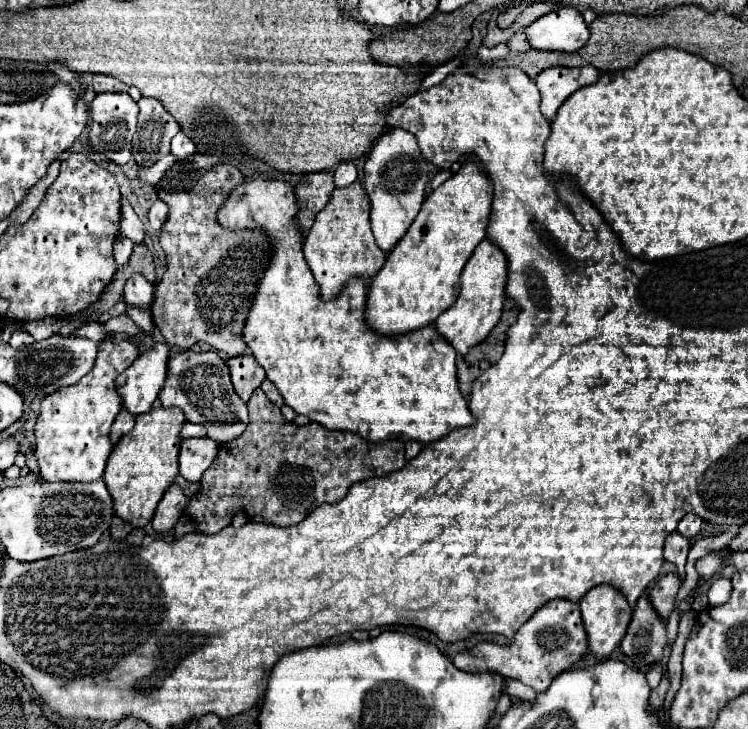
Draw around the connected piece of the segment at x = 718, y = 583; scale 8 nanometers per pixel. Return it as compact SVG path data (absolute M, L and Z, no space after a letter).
M720 577L712 583L710 591L708 591L708 599L710 599L710 605L712 607L718 607L718 605L724 605L730 601L730 595L732 595L732 581L728 577Z

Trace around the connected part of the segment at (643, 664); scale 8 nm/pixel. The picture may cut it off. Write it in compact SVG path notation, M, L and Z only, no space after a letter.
M648 593L638 599L626 637L622 639L622 651L636 663L638 669L646 669L658 663L666 645L666 621L652 607Z

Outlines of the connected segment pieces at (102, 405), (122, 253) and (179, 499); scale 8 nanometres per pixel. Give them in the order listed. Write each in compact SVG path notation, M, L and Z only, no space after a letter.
M104 337L98 343L98 355L94 367L72 387L60 387L60 391L48 395L40 405L36 419L36 459L40 463L42 481L96 481L102 479L108 455L112 451L110 427L122 409L122 399L116 391L116 377L128 369L128 365L140 355L134 339Z
M120 235L114 243L114 261L116 261L116 267L122 269L122 265L128 261L130 253L132 253L132 247L134 243L130 239L126 239L124 235Z
M172 483L166 489L162 501L156 507L156 515L152 519L152 527L156 531L160 531L160 533L172 529L176 525L178 517L182 515L184 507L186 507L186 495L184 495L184 491L182 491L182 487L178 483Z

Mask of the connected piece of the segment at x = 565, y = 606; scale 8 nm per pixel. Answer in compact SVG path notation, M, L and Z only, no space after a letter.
M556 599L552 603L546 603L540 611L532 615L520 627L512 643L492 643L492 641L480 641L472 649L462 649L456 655L450 657L450 661L462 669L462 671L478 671L478 659L480 659L480 671L496 671L508 679L518 679L524 685L532 687L534 691L544 691L556 675L570 669L574 661L578 661L586 653L586 635L584 625L580 619L580 609L576 603L568 603L564 599Z

